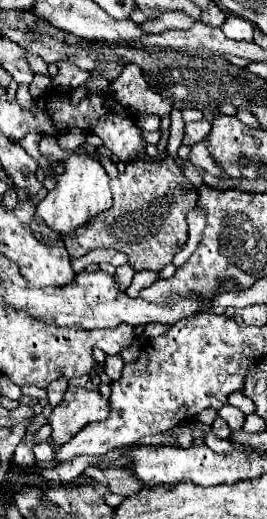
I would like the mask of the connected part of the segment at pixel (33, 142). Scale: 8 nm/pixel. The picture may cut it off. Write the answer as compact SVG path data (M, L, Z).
M35 130L35 132L29 132L19 144L25 148L25 152L31 156L31 158L39 158L39 140L43 138L41 130Z

